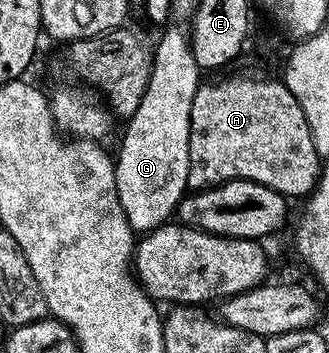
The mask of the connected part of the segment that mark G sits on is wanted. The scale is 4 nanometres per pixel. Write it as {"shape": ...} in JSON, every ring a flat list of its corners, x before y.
{"shape":[[174,22,164,28,164,34,153,49,147,90,134,116,125,125,122,146,114,160,119,203,133,231,138,234,165,225,189,189,190,111,194,93,202,84,202,71,194,60,187,25]]}

